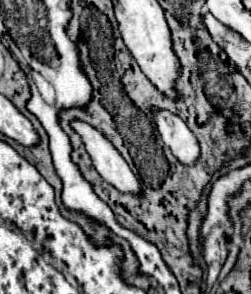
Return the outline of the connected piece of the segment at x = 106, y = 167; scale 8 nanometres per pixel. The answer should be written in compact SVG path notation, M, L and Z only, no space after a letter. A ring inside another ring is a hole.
M73 121L71 125L81 135L97 173L107 183L111 183L117 191L141 195L141 181L129 169L129 165L119 155L119 151L113 147L113 143L109 143L97 129L93 129L91 125L83 121Z

